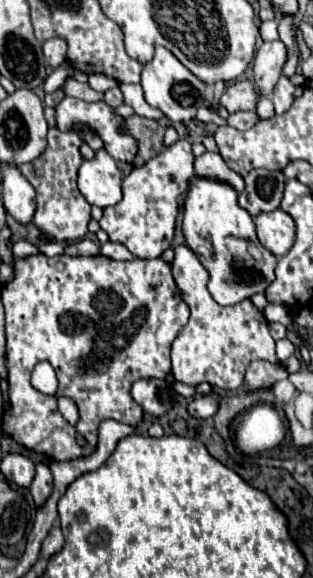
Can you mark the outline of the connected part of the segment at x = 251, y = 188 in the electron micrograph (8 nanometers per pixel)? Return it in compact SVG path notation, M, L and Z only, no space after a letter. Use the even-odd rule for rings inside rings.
M254 169L246 177L246 189L240 193L240 207L252 217L262 211L274 211L280 207L286 177L282 171Z

